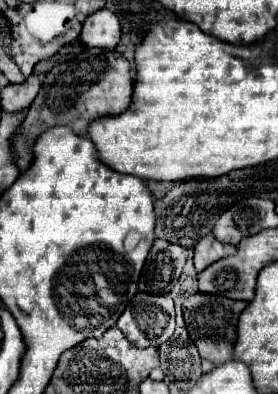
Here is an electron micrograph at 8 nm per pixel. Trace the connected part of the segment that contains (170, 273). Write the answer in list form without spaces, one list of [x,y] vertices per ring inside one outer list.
[[[155,240],[139,278],[141,290],[149,294],[167,294],[173,282],[179,280],[185,260],[187,250],[183,246]]]

